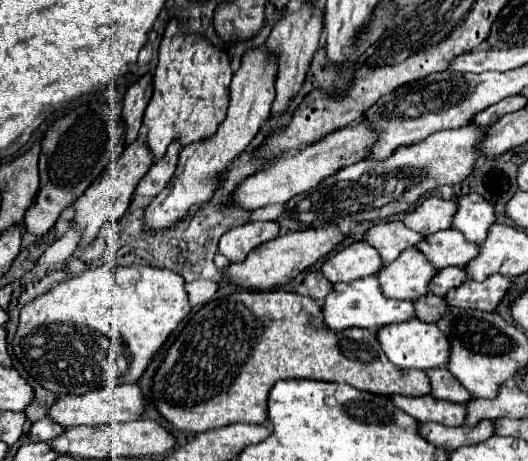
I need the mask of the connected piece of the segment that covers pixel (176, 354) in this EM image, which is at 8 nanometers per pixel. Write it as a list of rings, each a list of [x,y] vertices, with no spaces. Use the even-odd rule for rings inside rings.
[[[270,289],[270,291],[236,291],[228,297],[210,301],[204,305],[178,335],[168,349],[160,369],[154,377],[152,401],[176,429],[182,431],[210,431],[232,423],[256,423],[262,425],[268,419],[268,393],[280,379],[318,379],[318,381],[346,381],[362,391],[380,395],[428,395],[430,379],[424,371],[406,371],[394,367],[380,343],[376,331],[362,331],[358,327],[346,331],[330,331],[324,323],[322,309],[312,297],[298,295],[294,291]]]

